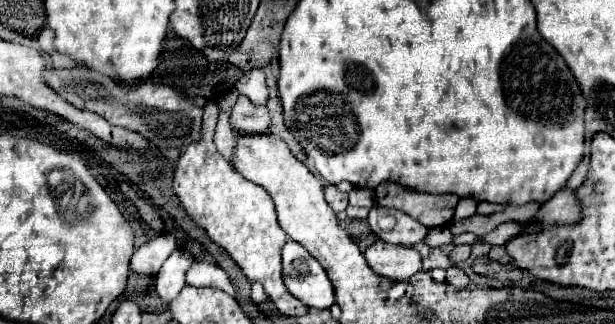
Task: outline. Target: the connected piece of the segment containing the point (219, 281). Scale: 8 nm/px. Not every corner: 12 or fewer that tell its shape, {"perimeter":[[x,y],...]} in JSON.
{"perimeter":[[194,261],[186,283],[218,287],[236,299],[226,271],[208,261]]}

